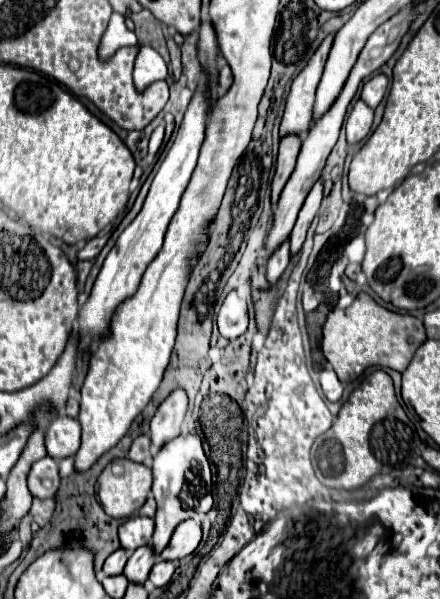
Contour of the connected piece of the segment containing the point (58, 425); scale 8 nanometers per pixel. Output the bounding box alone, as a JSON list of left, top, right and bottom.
[44,414,80,460]

